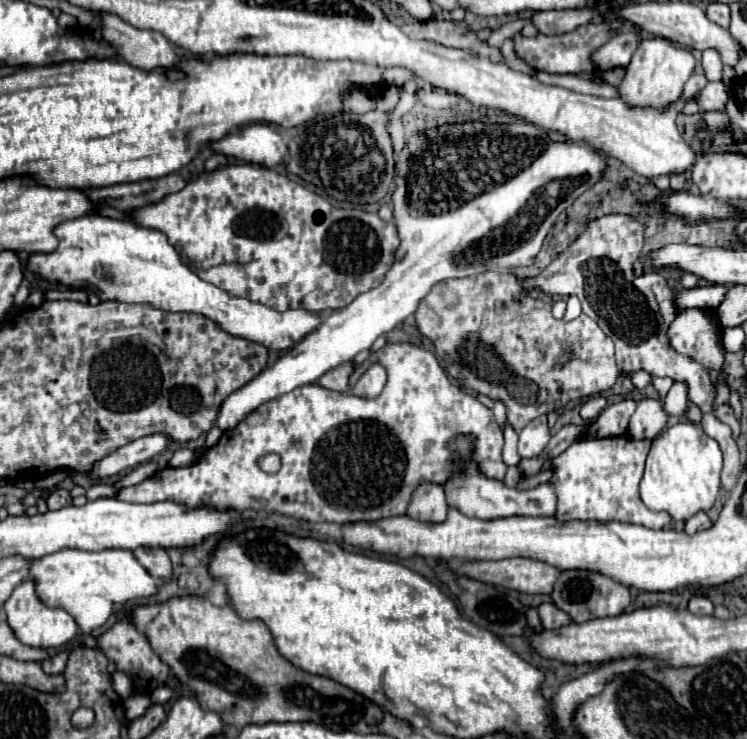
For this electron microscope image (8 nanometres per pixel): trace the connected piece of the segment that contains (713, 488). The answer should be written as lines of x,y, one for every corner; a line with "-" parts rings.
679,422
663,430
651,444
645,474
641,480
641,500
649,510
663,510
673,520
687,520
701,510
713,508
719,496
721,450
695,422

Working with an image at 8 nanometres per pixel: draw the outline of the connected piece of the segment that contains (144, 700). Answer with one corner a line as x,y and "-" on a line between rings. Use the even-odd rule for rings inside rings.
133,692
125,702
123,702
123,706
125,706
125,716
127,716
127,720
131,722
131,720
135,720
135,718
139,718
145,710
147,710
147,706
151,704
151,700
149,700
149,696
147,694
139,694
139,692

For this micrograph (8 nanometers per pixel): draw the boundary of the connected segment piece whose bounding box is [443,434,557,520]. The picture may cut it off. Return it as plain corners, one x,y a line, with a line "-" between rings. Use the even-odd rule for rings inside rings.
459,434
449,442
449,450
453,452
451,462
457,464
457,472
451,474
451,478
445,482
443,488
451,508
457,508
465,516
475,516
481,520
493,520
493,518
515,516
515,514
517,516
555,516
557,494
549,482
539,484
537,488
531,488
531,490
517,490
517,488
505,486
499,480
491,480
479,470
475,462
467,460
467,452
471,452
473,448
475,448
475,440
467,434

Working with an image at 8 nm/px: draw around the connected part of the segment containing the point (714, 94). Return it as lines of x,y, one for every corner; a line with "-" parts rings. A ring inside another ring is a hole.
709,82
697,96
693,96
701,110
719,110
725,108
727,100
731,98
729,88
723,82

